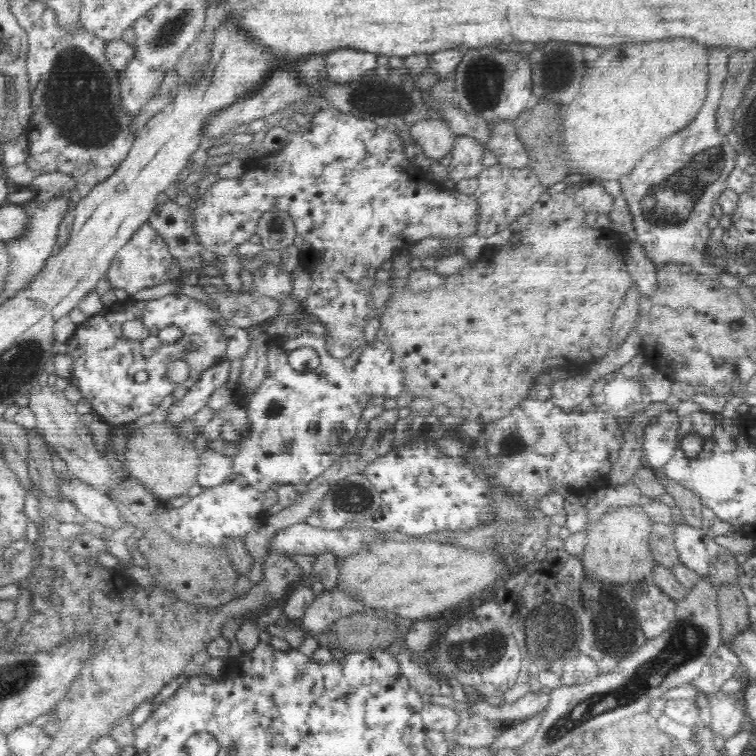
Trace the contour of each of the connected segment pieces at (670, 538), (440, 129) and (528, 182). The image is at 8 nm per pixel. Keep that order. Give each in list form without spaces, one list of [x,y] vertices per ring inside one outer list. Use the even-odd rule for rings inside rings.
[[[653,523],[650,532],[651,555],[659,566],[672,569],[680,564],[678,551],[674,542],[674,523]]]
[[[432,118],[416,122],[409,132],[415,142],[422,147],[424,154],[434,161],[439,161],[451,153],[456,137],[444,120]]]
[[[496,164],[486,167],[477,178],[479,186],[473,196],[478,201],[480,212],[478,212],[478,226],[476,226],[475,235],[486,239],[510,228],[512,222],[520,220],[523,215],[529,215],[534,204],[545,193],[538,176],[529,166],[513,169]]]

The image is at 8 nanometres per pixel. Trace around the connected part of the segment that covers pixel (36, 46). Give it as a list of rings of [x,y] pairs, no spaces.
[[[46,6],[40,22],[32,22],[32,26],[22,16],[19,25],[25,30],[29,49],[26,55],[27,75],[31,96],[32,116],[26,127],[26,135],[30,140],[30,156],[25,163],[37,174],[46,172],[62,172],[74,178],[77,183],[77,198],[86,197],[94,187],[112,177],[122,165],[126,155],[134,144],[135,134],[132,131],[132,118],[122,107],[120,87],[118,87],[119,71],[113,69],[104,54],[106,42],[94,33],[79,29],[62,29],[58,25],[58,15]]]

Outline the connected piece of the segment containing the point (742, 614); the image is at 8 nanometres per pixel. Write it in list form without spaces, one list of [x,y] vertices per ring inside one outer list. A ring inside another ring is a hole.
[[[738,583],[722,584],[716,589],[723,645],[730,646],[732,638],[749,628],[749,606]]]

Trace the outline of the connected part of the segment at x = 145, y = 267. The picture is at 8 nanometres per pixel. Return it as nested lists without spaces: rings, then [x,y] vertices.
[[[149,222],[142,224],[137,234],[126,244],[112,261],[105,277],[112,289],[120,288],[129,295],[156,286],[164,281],[181,280],[181,269],[176,259],[170,255],[166,241],[150,227]]]

